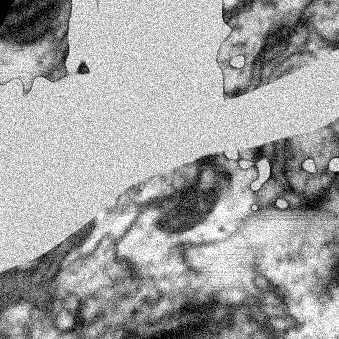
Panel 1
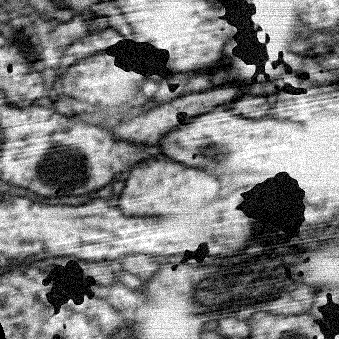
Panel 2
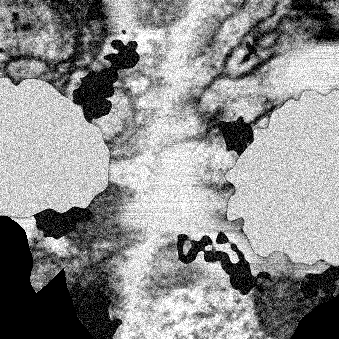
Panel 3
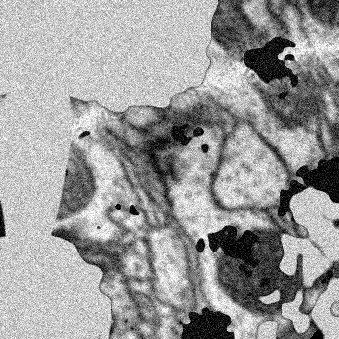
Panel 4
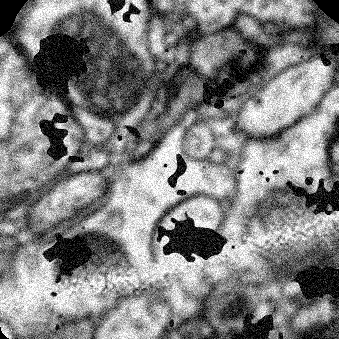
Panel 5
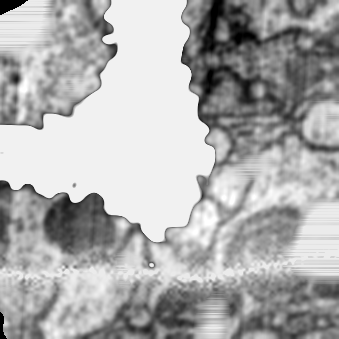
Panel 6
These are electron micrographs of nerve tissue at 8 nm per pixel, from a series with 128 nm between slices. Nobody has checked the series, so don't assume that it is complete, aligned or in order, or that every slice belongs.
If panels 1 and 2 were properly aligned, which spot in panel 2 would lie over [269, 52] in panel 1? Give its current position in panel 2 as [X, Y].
[80, 126]

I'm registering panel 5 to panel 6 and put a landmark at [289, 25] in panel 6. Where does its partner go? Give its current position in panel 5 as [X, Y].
[227, 9]

